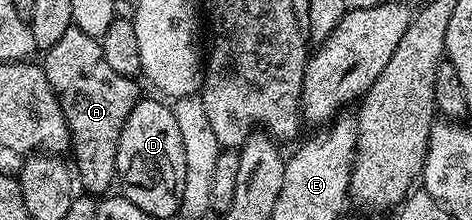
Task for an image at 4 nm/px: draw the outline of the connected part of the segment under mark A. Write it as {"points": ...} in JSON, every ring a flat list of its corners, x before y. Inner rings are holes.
{"points":[[72,27,61,35,53,47,45,50,41,64,53,91,59,100,65,123,71,132,70,152,75,153,73,169,77,181,91,195,103,195,116,184,117,143,125,127,125,119,141,99,139,81,133,77,117,75,103,54,100,38,85,35,85,31]]}

